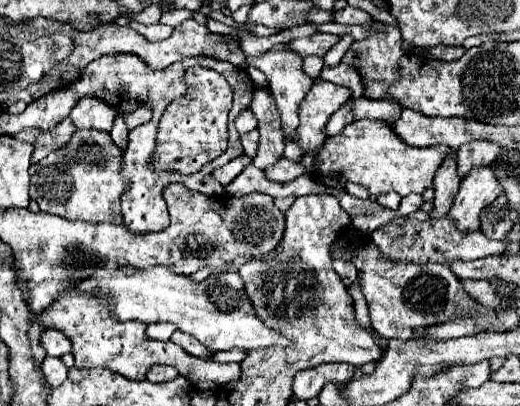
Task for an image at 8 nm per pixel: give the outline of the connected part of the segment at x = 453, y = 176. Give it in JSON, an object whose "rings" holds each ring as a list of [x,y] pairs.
{"rings":[[[451,150],[451,154],[447,154],[445,162],[441,164],[441,168],[437,170],[435,182],[433,182],[433,190],[435,190],[435,208],[431,212],[431,218],[441,218],[449,212],[455,194],[459,192],[459,184],[461,184],[461,176],[457,174],[457,152]]]}

